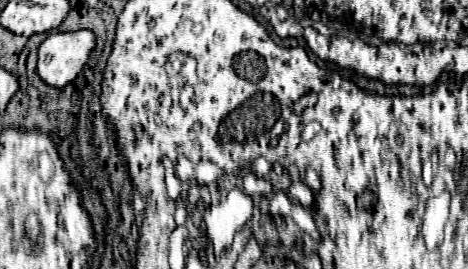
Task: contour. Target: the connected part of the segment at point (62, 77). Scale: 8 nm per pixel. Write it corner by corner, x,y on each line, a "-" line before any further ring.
90,30
52,32
38,48
38,76
54,88
70,84
84,68
94,48
94,34

